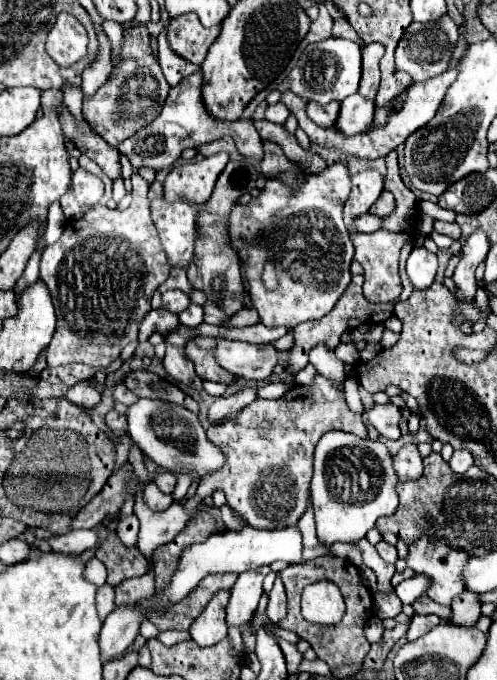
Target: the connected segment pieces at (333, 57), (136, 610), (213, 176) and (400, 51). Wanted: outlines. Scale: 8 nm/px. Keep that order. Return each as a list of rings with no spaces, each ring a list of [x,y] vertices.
[[[330,39],[312,43],[306,47],[306,51],[300,55],[298,65],[292,69],[290,77],[280,85],[282,91],[294,91],[296,95],[318,101],[322,105],[330,101],[342,101],[348,95],[358,91],[362,73],[362,59],[360,59],[360,45],[348,39]]]
[[[138,603],[116,607],[104,621],[102,631],[98,635],[98,645],[104,661],[112,661],[126,653],[126,649],[132,645],[134,637],[140,629],[140,619],[144,617],[144,611]]]
[[[220,151],[202,161],[188,161],[184,165],[174,167],[164,179],[164,197],[168,201],[180,197],[186,197],[196,203],[206,201],[212,195],[214,183],[228,161],[230,155],[226,151]]]
[[[444,15],[432,23],[412,23],[404,31],[396,47],[396,67],[400,71],[406,71],[416,83],[428,81],[448,69],[456,43],[458,43],[458,25],[452,21],[450,15]]]

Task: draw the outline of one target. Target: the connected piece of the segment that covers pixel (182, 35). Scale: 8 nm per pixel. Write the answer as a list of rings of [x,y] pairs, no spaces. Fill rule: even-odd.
[[[186,13],[170,19],[168,43],[176,53],[180,53],[180,57],[200,65],[218,31],[218,27],[204,29],[196,13]]]

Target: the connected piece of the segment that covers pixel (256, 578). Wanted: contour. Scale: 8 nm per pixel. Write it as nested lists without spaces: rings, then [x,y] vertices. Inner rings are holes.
[[[262,567],[260,571],[242,573],[236,581],[236,585],[230,591],[230,601],[226,607],[226,623],[228,627],[236,627],[238,631],[248,625],[254,617],[254,611],[258,607],[258,601],[264,593],[262,579],[270,573],[270,567]]]

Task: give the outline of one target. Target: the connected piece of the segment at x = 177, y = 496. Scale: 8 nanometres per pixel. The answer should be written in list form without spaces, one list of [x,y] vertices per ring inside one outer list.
[[[179,474],[177,475],[177,483],[172,496],[175,500],[183,500],[187,494],[187,491],[192,483],[192,478],[189,474]]]

